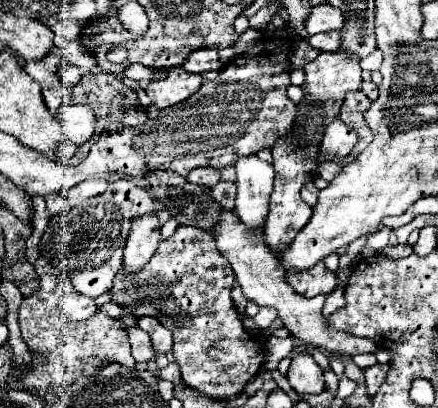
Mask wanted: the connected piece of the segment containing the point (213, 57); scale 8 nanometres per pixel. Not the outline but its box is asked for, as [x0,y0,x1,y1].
[182,49,222,73]

